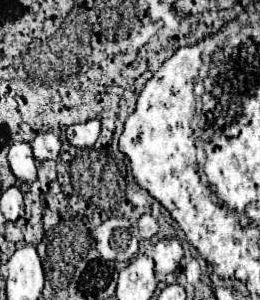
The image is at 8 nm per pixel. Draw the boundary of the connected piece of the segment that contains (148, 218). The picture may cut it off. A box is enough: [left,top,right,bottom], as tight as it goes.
[137,213,159,239]

